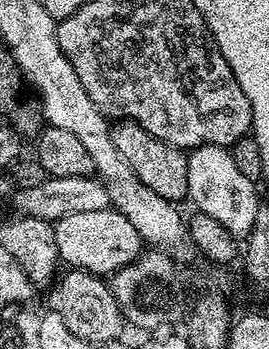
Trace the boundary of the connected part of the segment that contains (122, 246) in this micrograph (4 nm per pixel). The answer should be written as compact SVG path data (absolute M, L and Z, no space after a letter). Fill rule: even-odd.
M112 207L100 211L80 211L76 215L64 215L64 219L53 222L53 227L58 260L66 267L85 269L88 273L99 275L113 275L122 266L131 265L140 252L140 238L136 227L132 227L132 223L128 223L128 219L124 219L124 215L120 215Z

